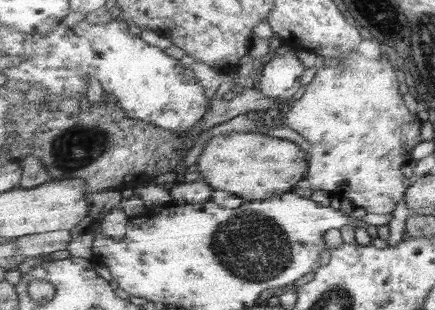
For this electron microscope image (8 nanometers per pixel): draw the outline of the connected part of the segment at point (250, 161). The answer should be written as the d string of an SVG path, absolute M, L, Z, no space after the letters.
M231 132L216 135L205 142L198 163L198 172L202 175L202 180L209 183L215 190L223 190L237 196L243 196L249 201L268 199L279 196L283 193L293 191L297 182L301 182L305 176L305 170L309 170L308 152L301 150L295 142L284 138L275 138L265 133L259 132Z

